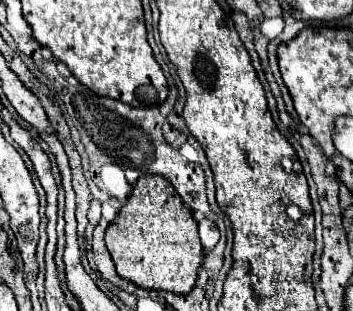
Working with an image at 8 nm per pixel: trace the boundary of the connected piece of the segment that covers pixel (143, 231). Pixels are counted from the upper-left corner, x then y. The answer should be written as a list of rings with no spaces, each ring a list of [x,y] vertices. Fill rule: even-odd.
[[[141,176],[137,180],[129,200],[109,224],[105,244],[119,276],[145,290],[187,294],[197,280],[203,258],[197,220],[179,194],[175,194],[175,188],[159,176]]]

